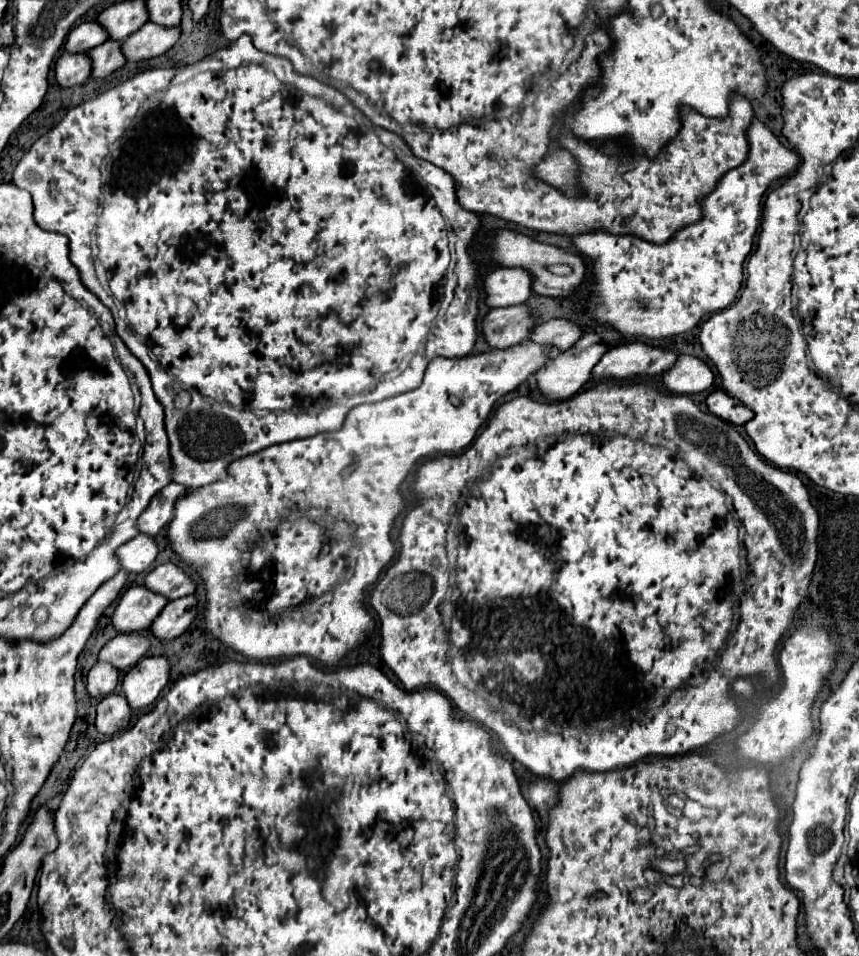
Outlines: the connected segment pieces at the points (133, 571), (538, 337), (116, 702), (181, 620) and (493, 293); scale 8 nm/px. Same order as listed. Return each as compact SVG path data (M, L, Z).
M136 535L134 539L130 539L128 543L116 549L120 569L130 575L138 575L150 569L156 555L158 555L158 545L154 537L148 537L148 535Z
M552 319L548 323L538 325L528 341L532 343L540 343L542 347L552 347L558 351L564 351L566 347L572 347L578 339L580 339L582 331L576 323L568 321L568 319Z
M112 693L98 703L96 711L96 731L102 735L116 735L124 731L130 723L132 709L120 693Z
M188 595L184 599L170 601L150 625L150 633L160 641L170 641L182 635L196 617L196 597Z
M494 269L484 277L488 307L522 305L532 295L532 277L524 269Z

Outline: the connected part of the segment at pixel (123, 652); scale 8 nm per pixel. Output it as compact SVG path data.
M122 633L122 635L116 635L114 639L110 639L100 649L98 661L106 661L112 667L116 667L118 671L128 671L144 657L148 647L150 647L150 641L146 635Z

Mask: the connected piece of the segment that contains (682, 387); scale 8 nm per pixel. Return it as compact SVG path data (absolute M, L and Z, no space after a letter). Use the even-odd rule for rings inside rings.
M680 355L676 363L662 373L662 383L670 393L694 395L712 387L712 369L692 355Z

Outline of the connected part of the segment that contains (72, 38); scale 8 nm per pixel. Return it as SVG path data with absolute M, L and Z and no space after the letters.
M86 21L70 31L64 49L68 53L86 53L96 45L102 45L106 39L108 39L106 31L102 31L96 21Z

